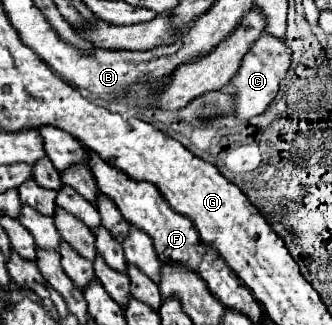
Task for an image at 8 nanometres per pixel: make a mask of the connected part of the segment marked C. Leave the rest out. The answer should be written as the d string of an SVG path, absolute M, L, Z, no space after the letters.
M261 36L253 42L251 50L243 56L243 62L237 70L237 76L233 76L231 86L235 86L235 118L249 120L253 116L259 116L265 112L269 102L279 92L279 82L287 74L291 62L291 48L285 44L285 40L273 40L273 36Z

